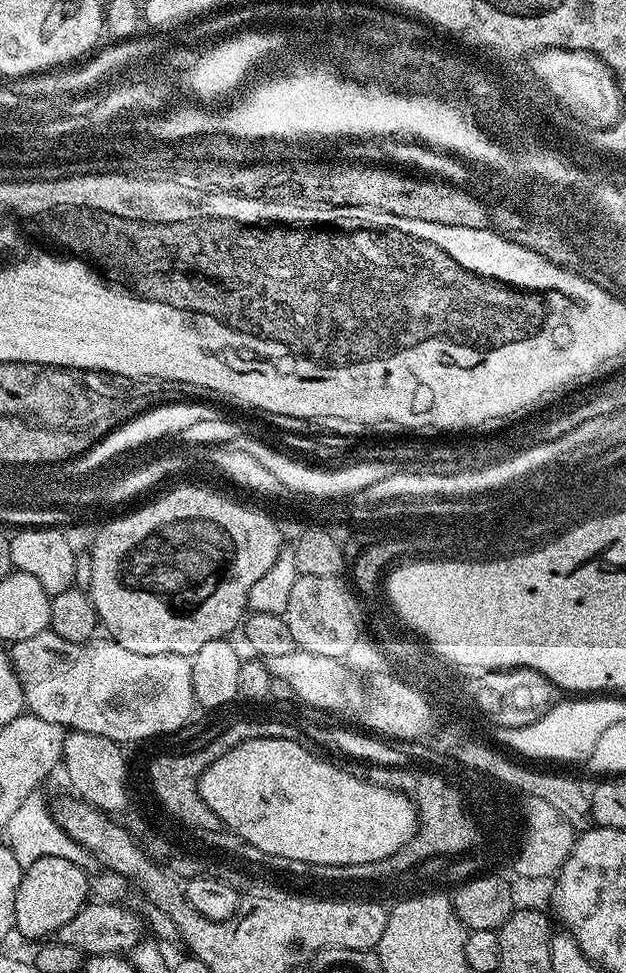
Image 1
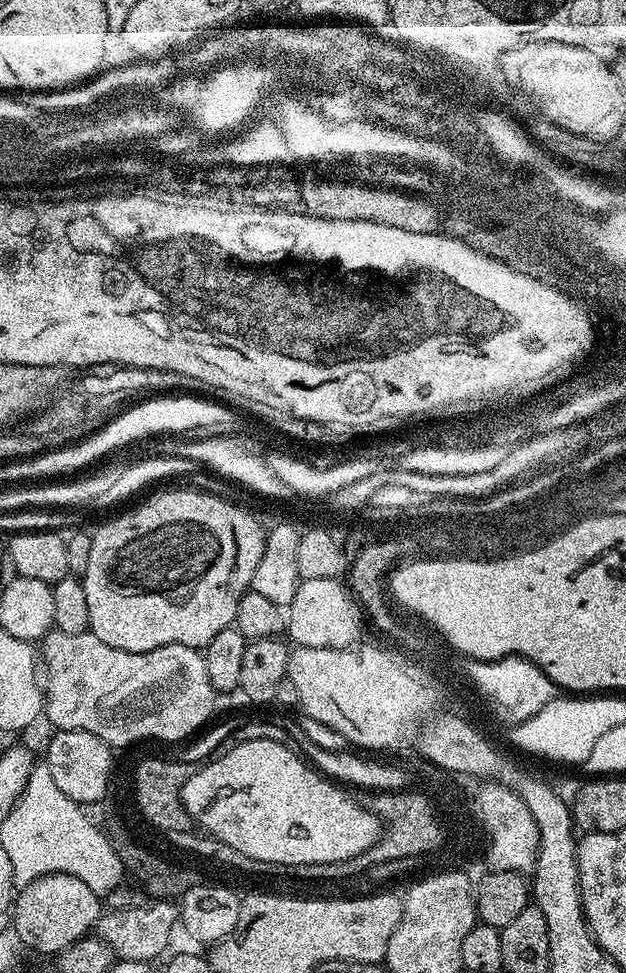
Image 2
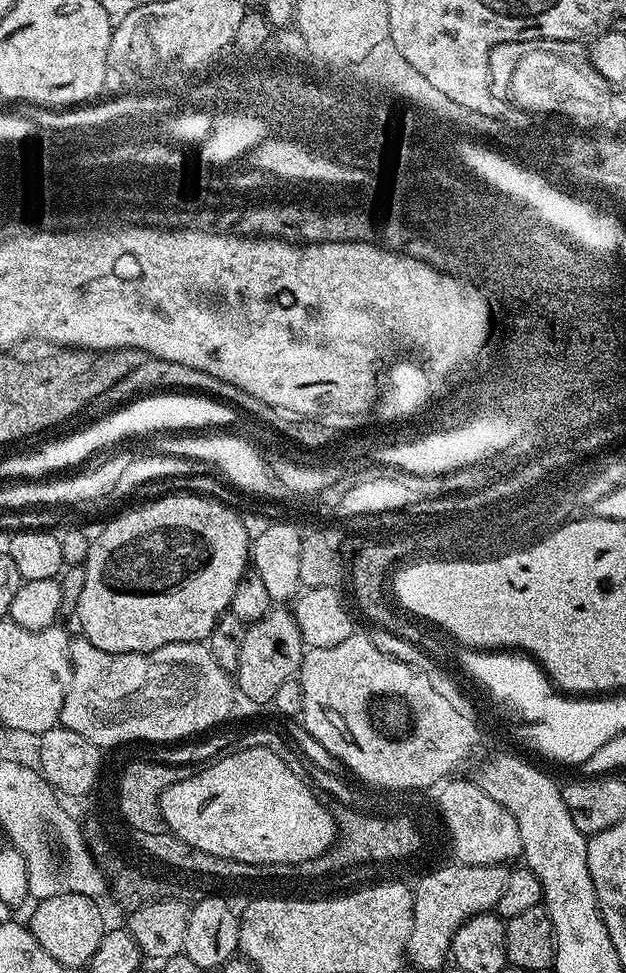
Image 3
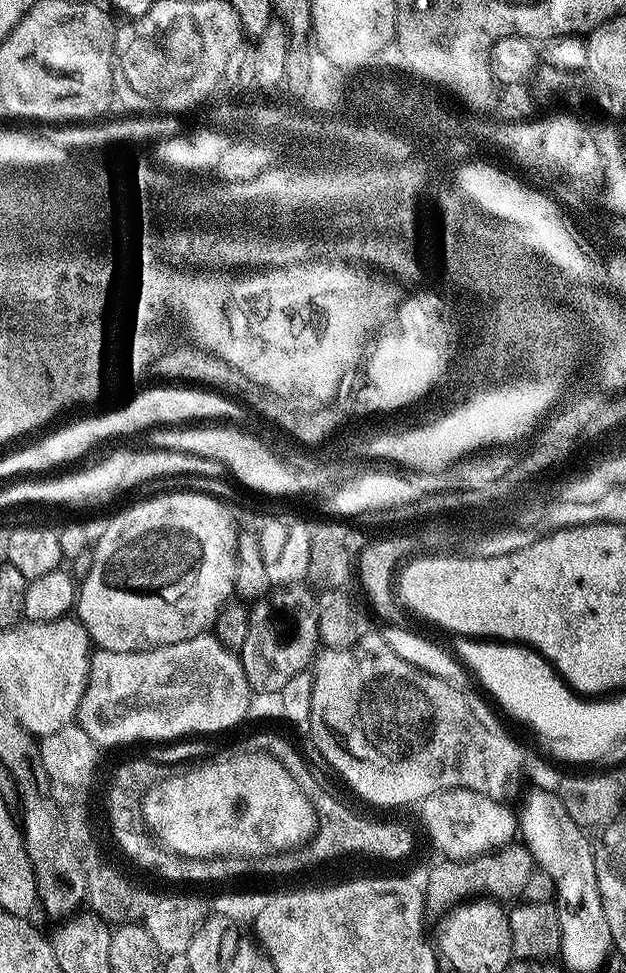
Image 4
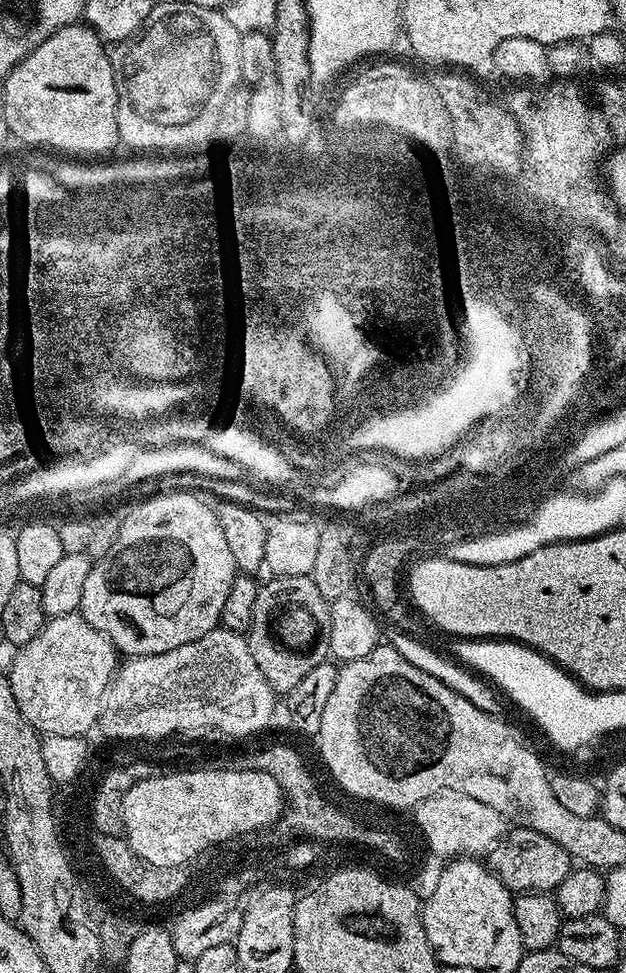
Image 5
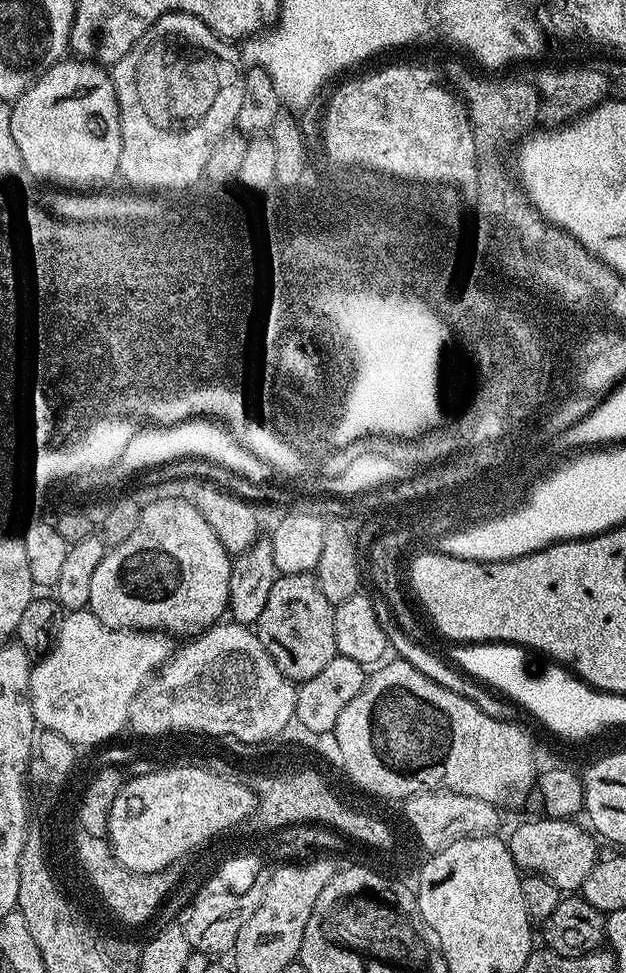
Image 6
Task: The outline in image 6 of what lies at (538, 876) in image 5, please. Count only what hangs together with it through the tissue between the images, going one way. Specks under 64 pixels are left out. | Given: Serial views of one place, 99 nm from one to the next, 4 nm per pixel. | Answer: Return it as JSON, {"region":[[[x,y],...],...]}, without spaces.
{"region":[[[539,819],[528,820],[525,824],[518,825],[513,830],[512,837],[507,837],[510,854],[521,873],[546,878],[554,882],[554,886],[559,888],[561,893],[575,893],[586,882],[590,870],[594,870],[598,859],[595,844],[597,841],[587,827],[579,828],[575,819]]]}

